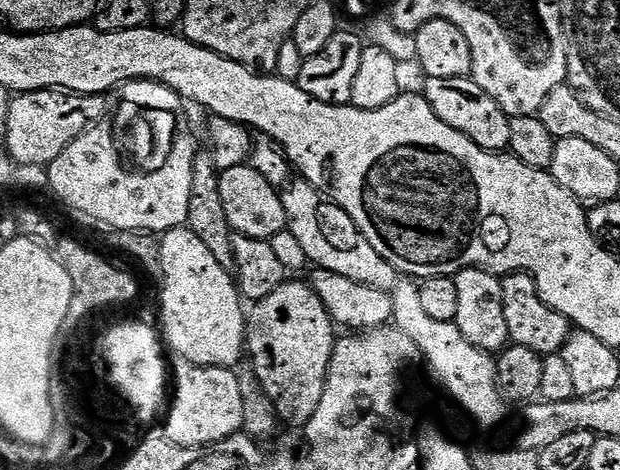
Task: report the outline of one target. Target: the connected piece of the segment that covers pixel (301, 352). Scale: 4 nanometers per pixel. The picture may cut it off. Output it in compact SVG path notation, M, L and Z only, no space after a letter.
M287 279L249 309L246 348L254 359L252 372L274 403L279 421L302 426L316 413L321 395L328 391L326 375L334 357L336 325L314 287L298 280Z

